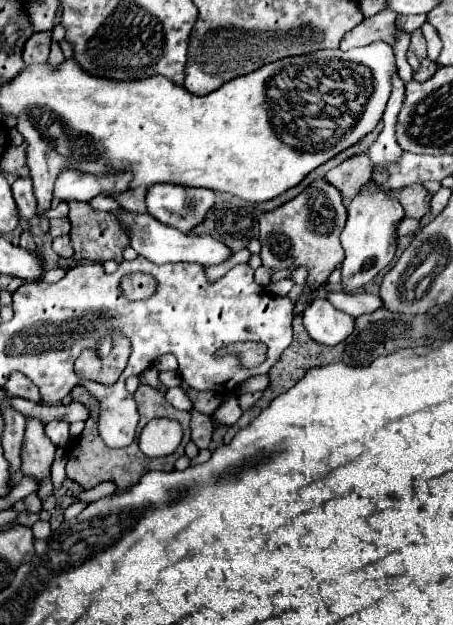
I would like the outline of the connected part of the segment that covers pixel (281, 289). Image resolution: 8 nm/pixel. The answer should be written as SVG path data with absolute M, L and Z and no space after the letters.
M285 277L285 279L277 281L277 283L271 283L271 285L269 285L269 293L279 295L279 297L285 297L285 295L291 291L293 285L295 285L295 283L291 281L291 277Z

